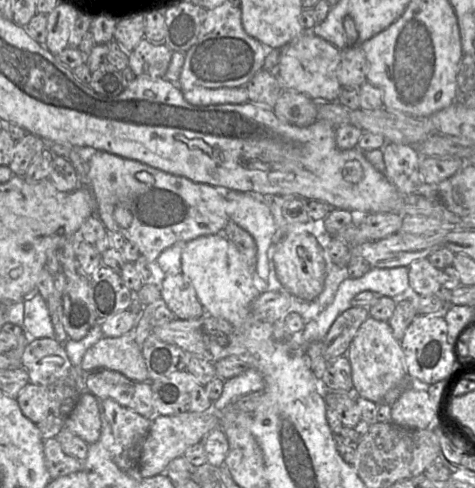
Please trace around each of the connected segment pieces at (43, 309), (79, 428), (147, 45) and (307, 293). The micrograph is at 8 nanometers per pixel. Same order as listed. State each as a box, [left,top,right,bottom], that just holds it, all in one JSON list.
[[22,293,55,339],[64,392,101,444],[129,38,173,79],[273,233,327,301]]

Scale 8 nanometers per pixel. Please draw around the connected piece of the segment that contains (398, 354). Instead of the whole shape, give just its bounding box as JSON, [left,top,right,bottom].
[346,316,409,403]

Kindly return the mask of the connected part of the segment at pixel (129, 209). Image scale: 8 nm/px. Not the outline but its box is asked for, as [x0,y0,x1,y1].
[88,151,230,285]

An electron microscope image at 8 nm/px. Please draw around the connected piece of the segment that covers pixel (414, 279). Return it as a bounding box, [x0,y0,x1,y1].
[408,258,443,295]

